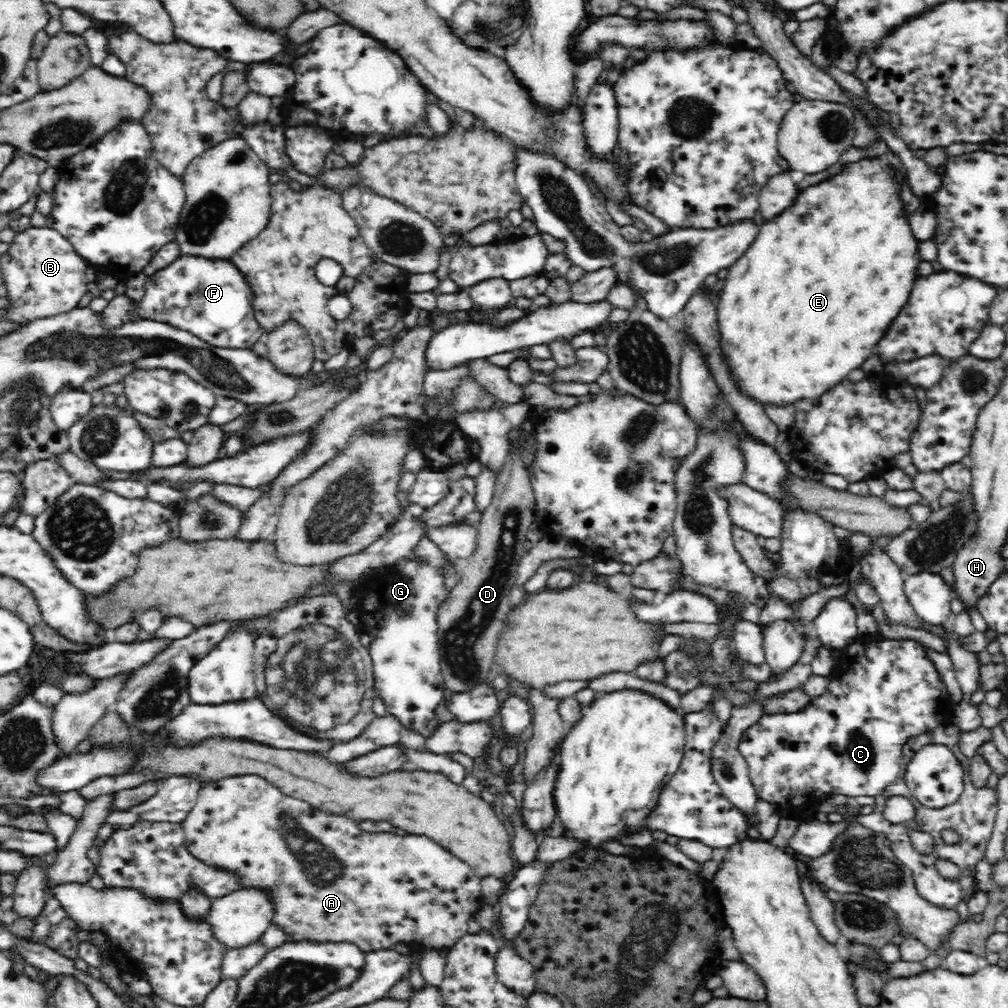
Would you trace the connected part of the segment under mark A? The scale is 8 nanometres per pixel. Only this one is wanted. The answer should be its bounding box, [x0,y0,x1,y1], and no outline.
[182,773,482,952]

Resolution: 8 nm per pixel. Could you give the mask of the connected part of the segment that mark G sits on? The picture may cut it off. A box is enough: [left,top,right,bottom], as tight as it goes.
[353,536,450,738]

